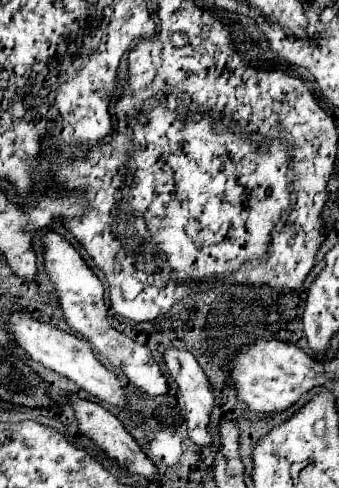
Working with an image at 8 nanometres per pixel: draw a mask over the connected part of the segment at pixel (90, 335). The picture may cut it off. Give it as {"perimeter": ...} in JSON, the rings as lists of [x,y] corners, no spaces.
{"perimeter":[[[53,231],[45,235],[43,245],[45,245],[45,269],[51,277],[51,283],[57,289],[57,297],[59,297],[59,303],[61,303],[61,309],[63,309],[63,315],[69,327],[81,333],[89,343],[93,343],[101,359],[107,359],[115,369],[123,371],[129,377],[129,381],[137,385],[139,389],[143,389],[147,395],[151,397],[165,395],[169,391],[169,385],[151,349],[147,349],[145,345],[137,341],[131,343],[131,347],[127,347],[129,339],[109,325],[107,307],[103,299],[103,285],[97,279],[97,275],[89,269],[89,265],[81,259],[81,255],[73,249],[73,245]]]}

